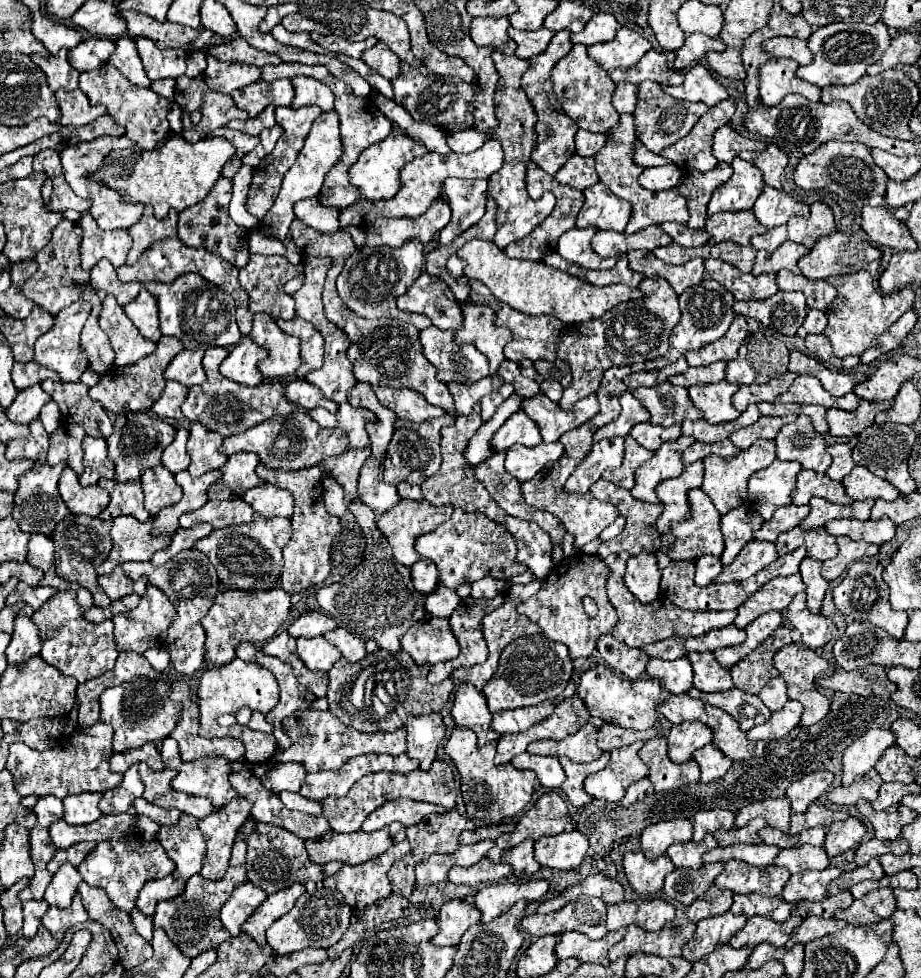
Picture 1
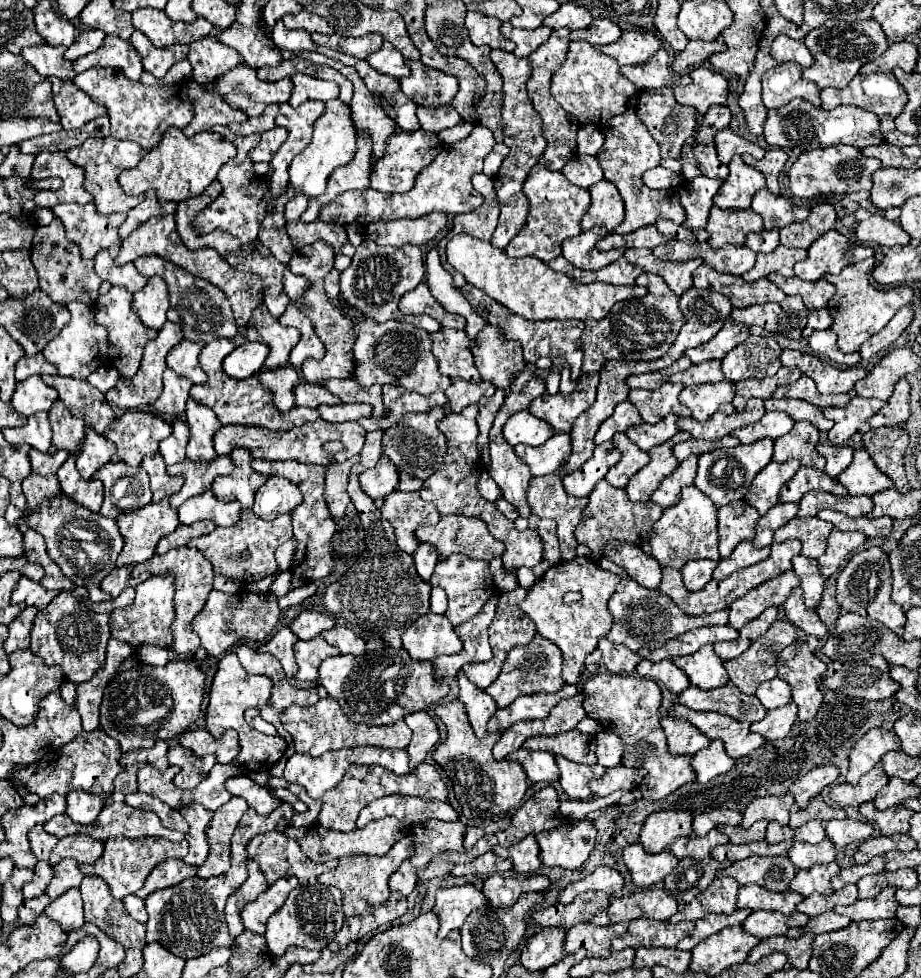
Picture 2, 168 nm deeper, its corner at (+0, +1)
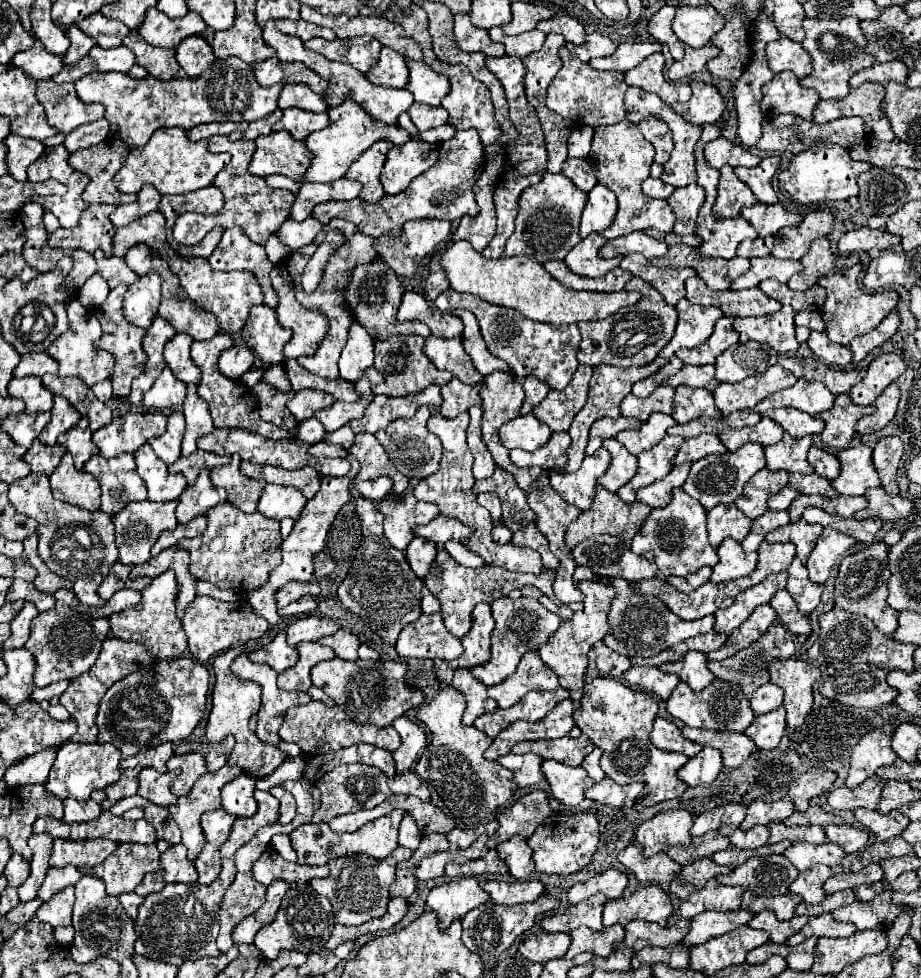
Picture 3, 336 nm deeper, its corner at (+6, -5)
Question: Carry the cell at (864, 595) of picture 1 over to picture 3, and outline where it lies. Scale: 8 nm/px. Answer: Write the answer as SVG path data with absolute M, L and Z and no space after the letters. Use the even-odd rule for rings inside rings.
M883 542L871 544L869 548L847 556L841 562L839 574L835 578L835 606L853 614L867 616L883 634L893 634L897 628L897 612L889 608L885 602L887 598L887 580L889 580L889 566L887 566L887 552L889 548Z

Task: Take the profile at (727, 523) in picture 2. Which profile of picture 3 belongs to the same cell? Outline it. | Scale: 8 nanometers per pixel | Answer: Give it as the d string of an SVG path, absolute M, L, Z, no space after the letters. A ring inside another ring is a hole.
M719 504L707 512L709 542L717 548L725 538L741 542L751 528L751 520L735 504Z

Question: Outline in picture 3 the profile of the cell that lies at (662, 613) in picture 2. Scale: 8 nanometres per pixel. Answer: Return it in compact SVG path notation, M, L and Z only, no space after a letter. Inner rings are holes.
M611 578L609 582L615 588L615 598L609 608L609 632L603 638L603 642L607 648L611 648L627 658L655 656L655 654L675 646L677 642L683 642L687 638L699 636L699 634L707 634L715 626L713 616L705 616L705 618L699 618L693 622L683 622L679 616L669 612L669 608L657 596L639 594L623 578Z

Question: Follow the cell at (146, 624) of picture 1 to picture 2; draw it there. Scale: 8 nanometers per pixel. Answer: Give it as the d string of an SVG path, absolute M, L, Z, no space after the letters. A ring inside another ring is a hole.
M159 574L159 576L151 576L149 580L139 584L135 602L127 608L111 612L111 636L133 644L133 648L139 648L143 644L171 648L171 644L173 644L171 622L175 620L175 608L173 608L175 584L173 582L175 582L173 576Z

